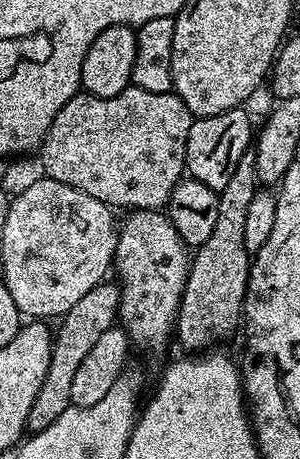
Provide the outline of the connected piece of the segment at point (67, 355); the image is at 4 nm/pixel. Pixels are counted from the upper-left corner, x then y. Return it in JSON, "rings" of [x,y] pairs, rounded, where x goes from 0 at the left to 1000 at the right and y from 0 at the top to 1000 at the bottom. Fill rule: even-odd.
{"rings":[[[340,617],[323,621],[237,678],[223,678],[217,688],[200,693],[197,706],[183,717],[183,741],[177,747],[177,780],[157,808],[157,826],[117,861],[117,878],[103,878],[103,904],[97,906],[93,932],[110,943],[143,939],[143,930],[170,930],[197,904],[227,891],[237,880],[237,834],[250,826],[250,806],[263,791],[277,791],[277,780],[303,756],[317,756],[320,743],[343,730],[343,721],[380,715],[383,702],[397,691],[403,671],[403,632],[387,619]]]}

